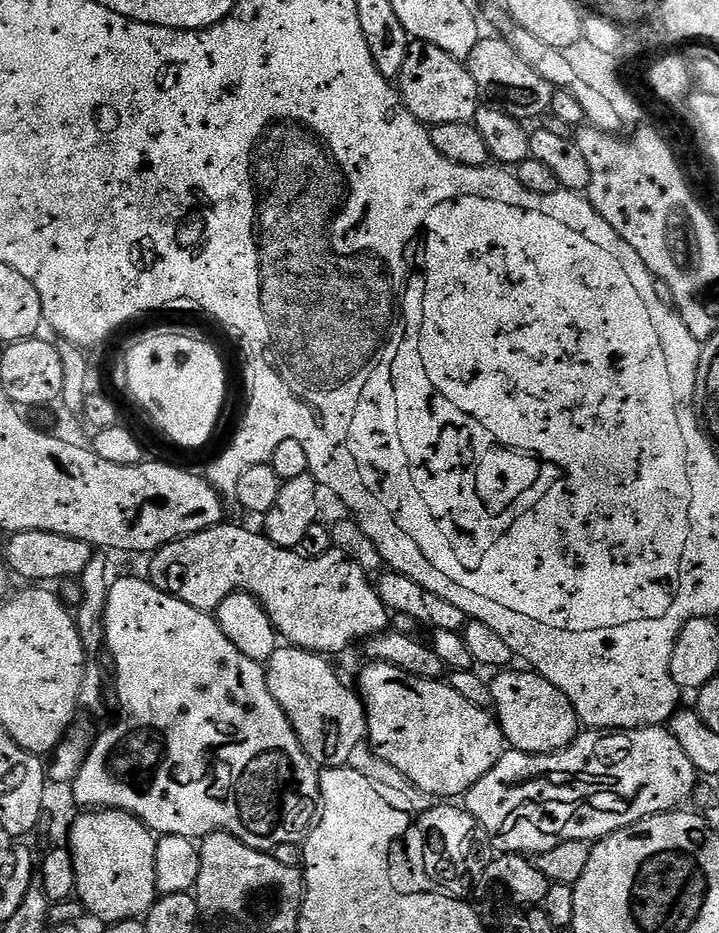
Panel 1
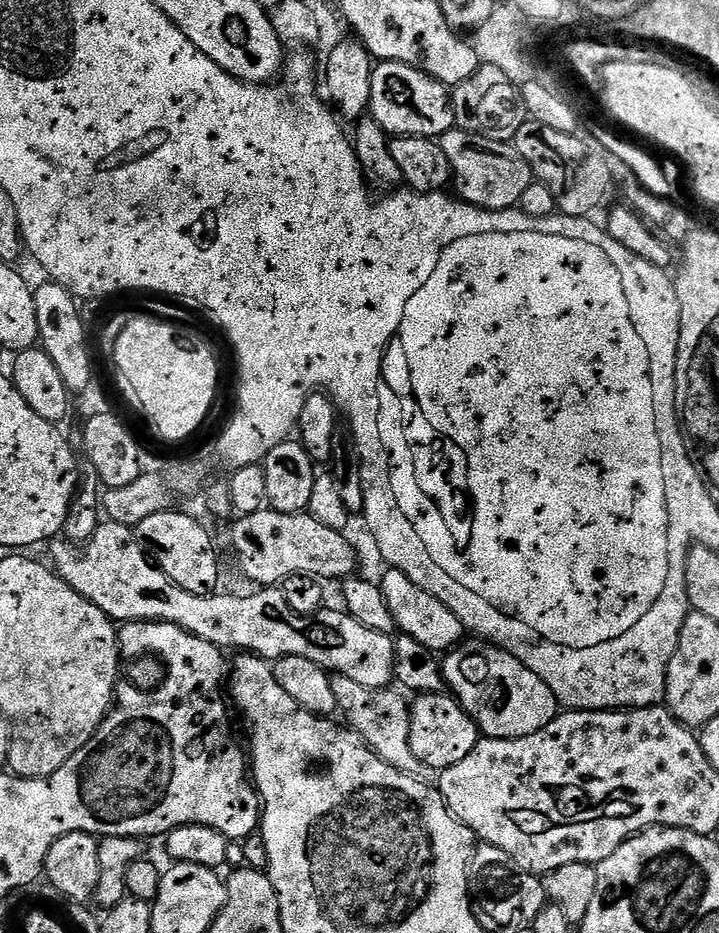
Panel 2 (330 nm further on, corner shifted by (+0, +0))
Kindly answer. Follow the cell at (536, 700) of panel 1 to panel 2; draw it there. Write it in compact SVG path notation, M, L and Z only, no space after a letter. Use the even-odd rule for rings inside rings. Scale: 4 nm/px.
M465 639L443 657L442 667L451 695L471 714L487 739L517 740L538 734L558 715L558 701L550 686L514 654L487 640Z

